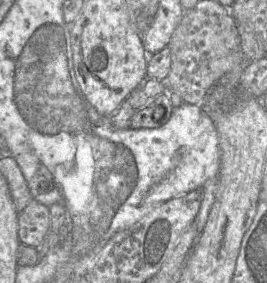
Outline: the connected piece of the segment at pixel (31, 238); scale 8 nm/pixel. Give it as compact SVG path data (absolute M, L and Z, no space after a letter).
M32 199L18 215L20 244L38 247L50 230L49 207Z

